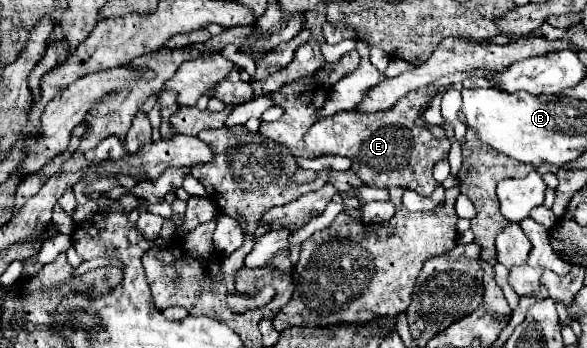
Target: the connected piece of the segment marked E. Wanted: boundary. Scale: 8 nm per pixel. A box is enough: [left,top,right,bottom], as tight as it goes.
[303,75,463,197]

